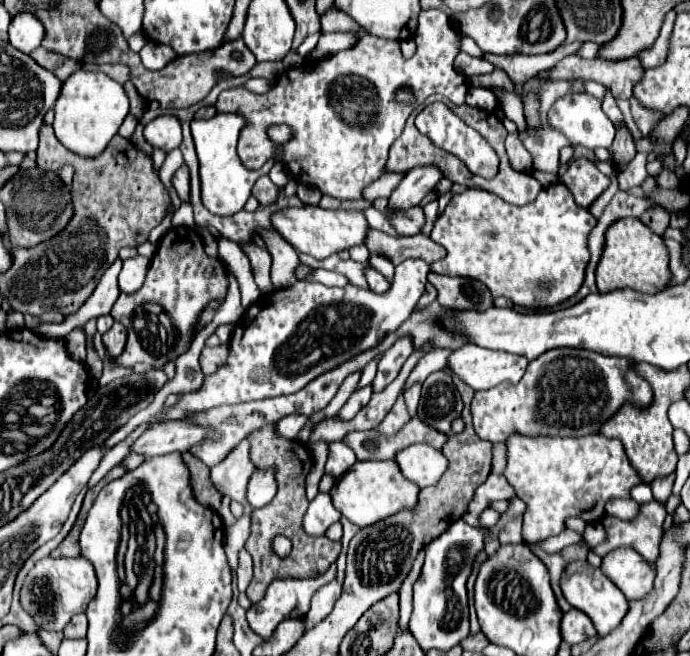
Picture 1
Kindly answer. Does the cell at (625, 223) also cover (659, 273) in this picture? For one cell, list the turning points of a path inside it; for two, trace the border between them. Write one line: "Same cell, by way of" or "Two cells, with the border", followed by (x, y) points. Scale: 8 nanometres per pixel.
Same cell, by way of (638, 250)

